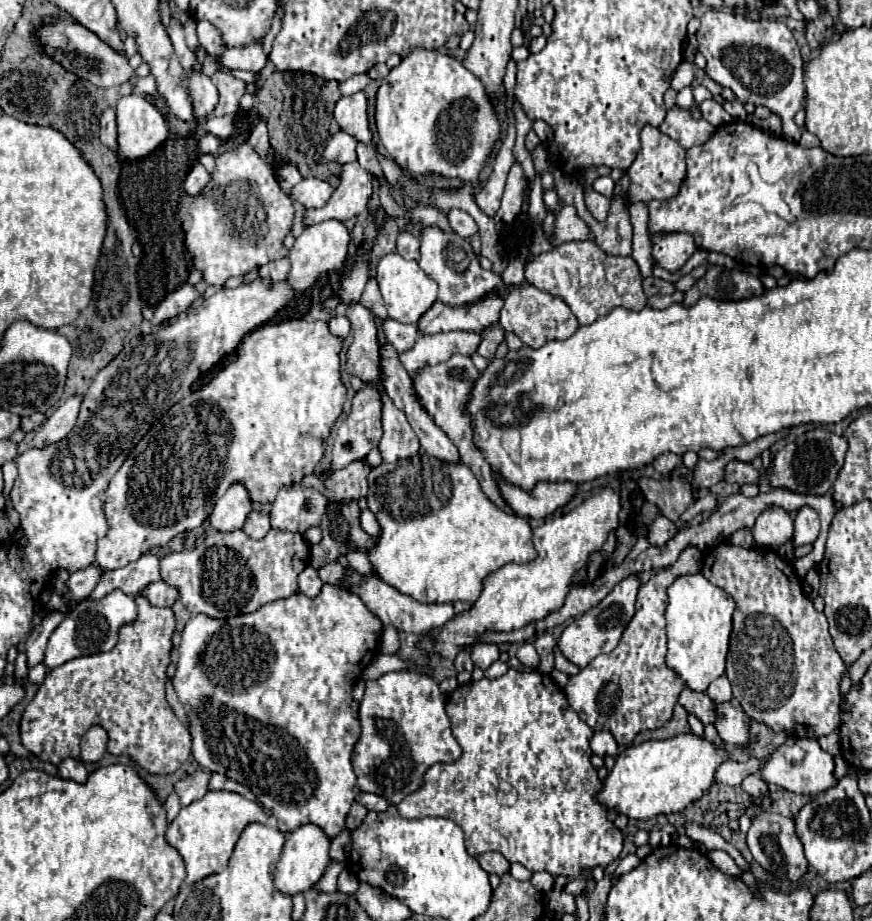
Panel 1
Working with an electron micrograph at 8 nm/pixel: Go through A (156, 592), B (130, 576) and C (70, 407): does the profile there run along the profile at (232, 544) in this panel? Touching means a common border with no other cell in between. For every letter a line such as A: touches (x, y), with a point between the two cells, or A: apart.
A: touches (172, 586)
B: touches (159, 567)
C: apart

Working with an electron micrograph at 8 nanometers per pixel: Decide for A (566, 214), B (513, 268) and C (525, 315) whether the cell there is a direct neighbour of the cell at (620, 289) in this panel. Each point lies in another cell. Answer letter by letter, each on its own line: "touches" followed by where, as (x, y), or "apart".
A: touches (576, 240)
B: touches (524, 272)
C: touches (559, 298)

